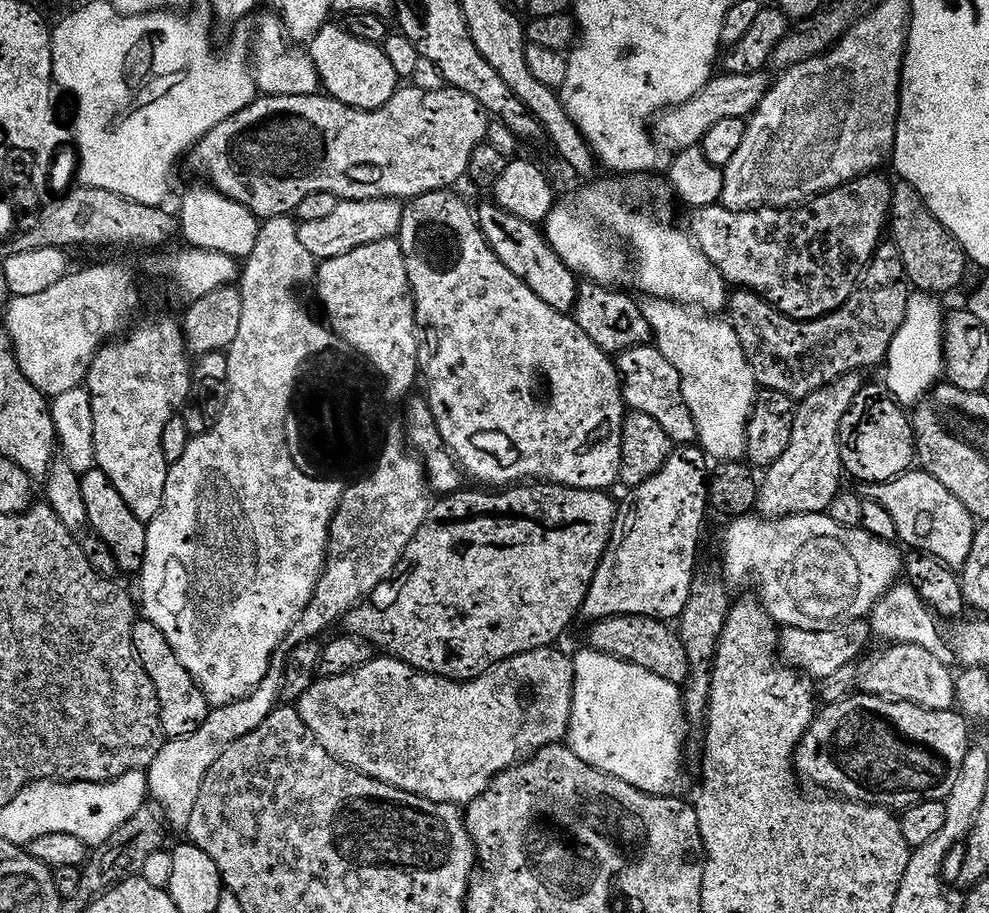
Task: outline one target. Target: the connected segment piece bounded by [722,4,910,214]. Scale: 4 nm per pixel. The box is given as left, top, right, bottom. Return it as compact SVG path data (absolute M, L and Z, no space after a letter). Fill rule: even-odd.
M884 4L873 16L868 16L865 20L857 19L852 27L845 32L843 38L835 44L828 52L821 56L816 56L812 60L804 60L800 64L794 64L783 73L784 77L773 86L772 89L763 93L763 99L759 102L754 112L756 121L747 125L747 132L744 141L738 146L738 152L730 165L730 182L725 183L722 204L733 213L751 213L751 208L770 208L770 210L783 209L785 206L795 205L803 201L804 188L815 189L820 183L820 179L825 177L825 173L834 172L835 177L846 177L856 172L857 169L865 168L865 165L874 163L876 156L887 157L892 151L892 144L896 140L896 126L894 123L894 105L898 100L898 73L902 67L902 40L905 35L905 25L909 23L910 12L907 7L899 8L896 4ZM880 28L888 36L880 36Z

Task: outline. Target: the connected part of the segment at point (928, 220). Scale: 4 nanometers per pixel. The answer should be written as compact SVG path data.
M907 182L897 183L892 193L890 240L900 251L909 277L925 280L936 288L944 288L960 272L960 264L956 261L957 249L951 235L928 208L918 189Z

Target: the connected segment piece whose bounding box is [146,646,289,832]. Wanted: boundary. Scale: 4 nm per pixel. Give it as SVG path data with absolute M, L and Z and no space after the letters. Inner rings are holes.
M281 647L274 651L270 659L269 672L248 697L230 703L224 708L215 707L196 733L186 737L177 737L165 741L154 762L146 770L148 773L148 797L152 806L156 806L174 830L187 831L193 806L198 792L210 766L237 741L259 731L261 725L275 711L280 700L280 688L283 684L284 667L287 664L289 649Z

